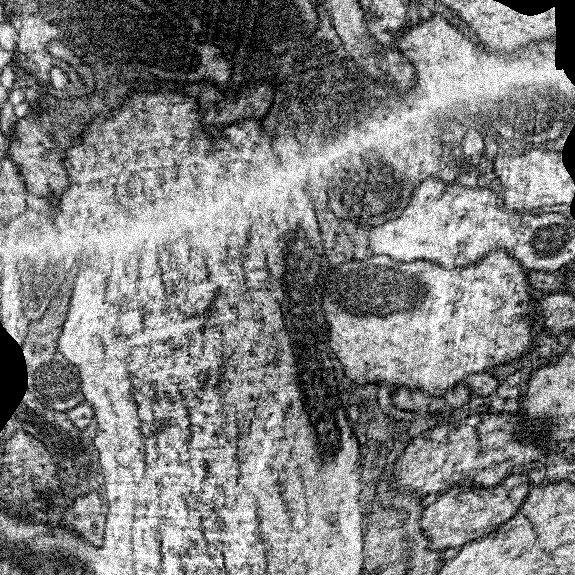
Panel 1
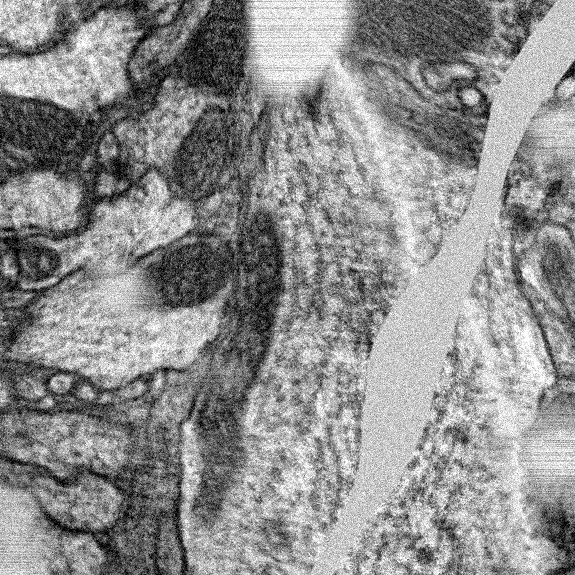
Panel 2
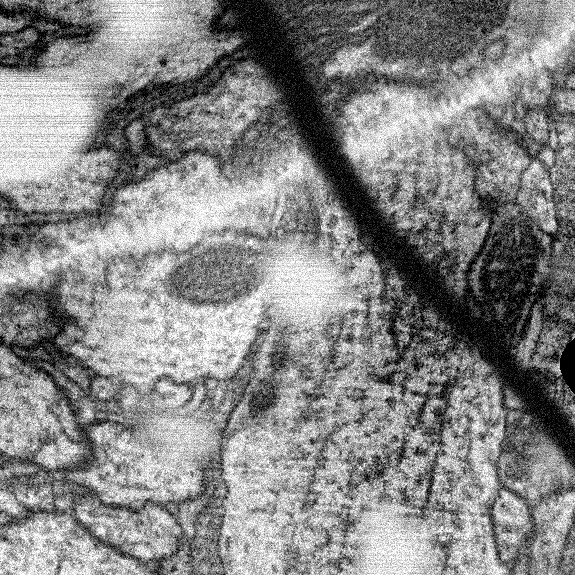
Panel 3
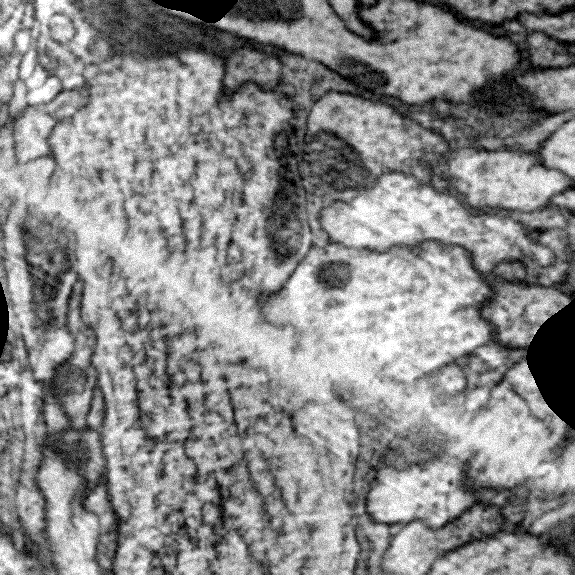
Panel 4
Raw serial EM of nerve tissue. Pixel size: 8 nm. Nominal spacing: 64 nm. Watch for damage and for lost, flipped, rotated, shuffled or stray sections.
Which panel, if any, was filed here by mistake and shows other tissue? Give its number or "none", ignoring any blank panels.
none

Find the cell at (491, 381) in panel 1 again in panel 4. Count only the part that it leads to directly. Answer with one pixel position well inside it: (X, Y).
(451, 378)

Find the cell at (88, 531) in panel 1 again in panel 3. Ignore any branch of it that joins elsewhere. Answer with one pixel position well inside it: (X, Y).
(511, 522)

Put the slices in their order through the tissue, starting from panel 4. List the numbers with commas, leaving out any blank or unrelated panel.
4, 3, 1, 2

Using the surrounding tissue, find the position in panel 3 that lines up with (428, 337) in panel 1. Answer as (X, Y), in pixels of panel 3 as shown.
(151, 336)

